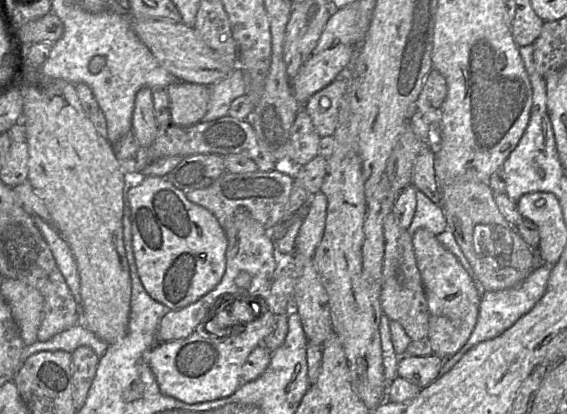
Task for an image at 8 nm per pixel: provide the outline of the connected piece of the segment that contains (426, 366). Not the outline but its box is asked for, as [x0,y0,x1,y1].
[397,354,443,388]

